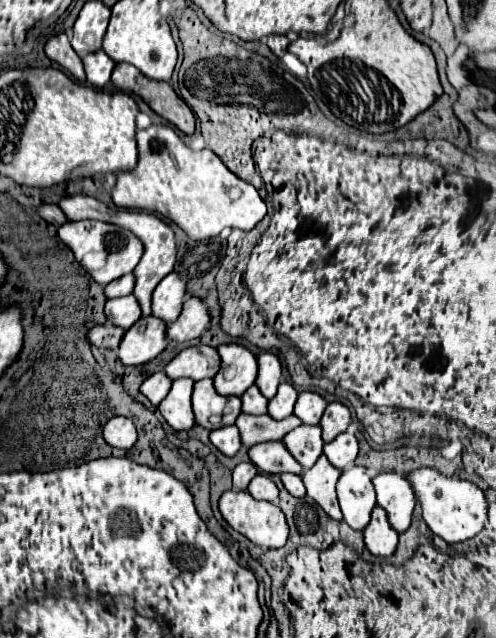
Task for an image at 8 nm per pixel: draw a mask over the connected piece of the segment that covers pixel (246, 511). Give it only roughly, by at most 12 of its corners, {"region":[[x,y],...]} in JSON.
{"region":[[225,491],[223,519],[255,545],[283,547],[283,511],[247,491]]}

